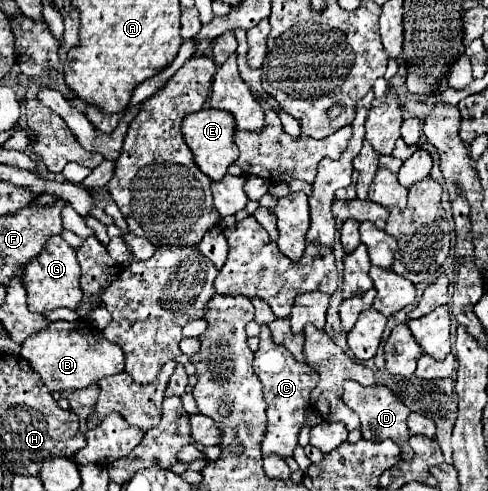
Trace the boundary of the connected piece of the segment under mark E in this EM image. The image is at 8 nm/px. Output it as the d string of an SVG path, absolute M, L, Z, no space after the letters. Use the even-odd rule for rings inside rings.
M201 109L197 113L191 113L183 119L181 125L181 133L185 143L189 145L189 149L193 151L195 163L199 165L199 169L211 177L211 181L219 181L223 179L223 175L227 173L227 167L231 163L237 161L237 145L233 143L233 135L235 135L235 123L233 123L233 115L229 115L227 111L219 111L219 109Z

